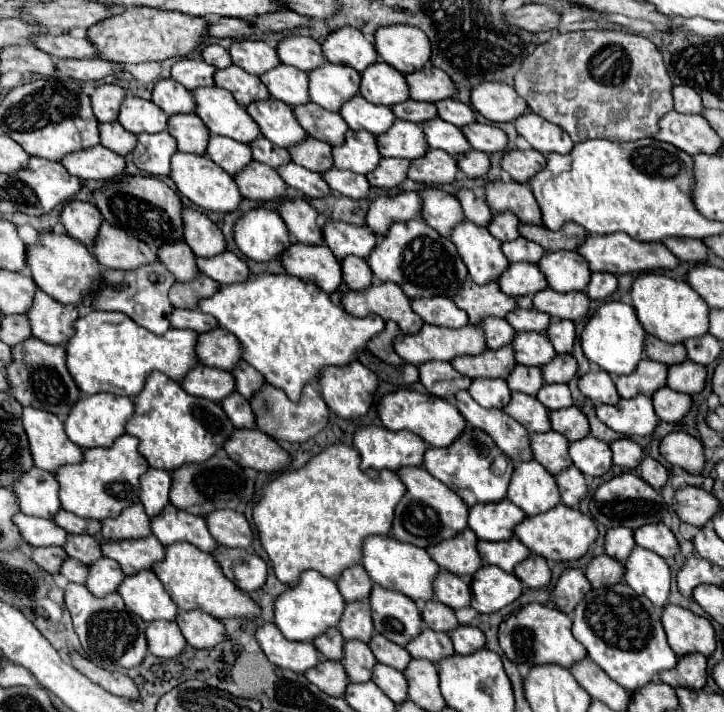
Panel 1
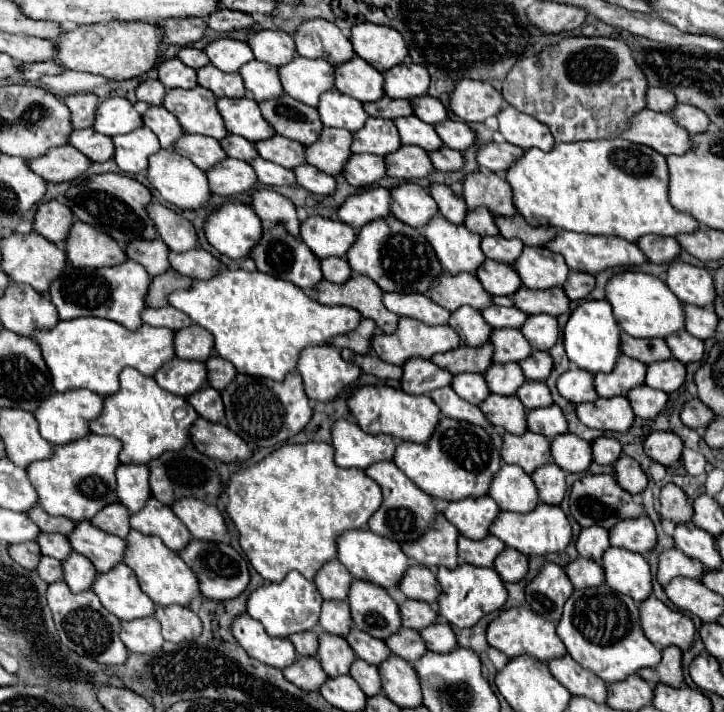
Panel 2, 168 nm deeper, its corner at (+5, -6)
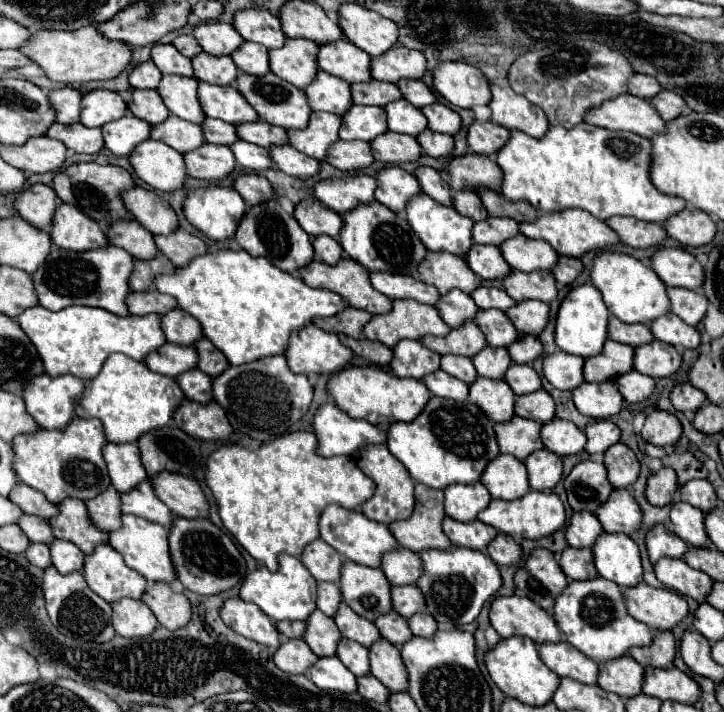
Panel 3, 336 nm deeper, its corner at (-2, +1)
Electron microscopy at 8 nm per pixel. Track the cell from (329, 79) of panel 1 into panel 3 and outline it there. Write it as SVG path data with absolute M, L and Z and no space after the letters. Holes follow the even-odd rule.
M288 39L284 47L268 51L270 71L298 89L304 89L318 73L316 47L318 45L308 39Z

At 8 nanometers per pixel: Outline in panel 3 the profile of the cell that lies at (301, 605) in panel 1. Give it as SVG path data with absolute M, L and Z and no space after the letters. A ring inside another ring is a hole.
M280 553L278 571L272 573L266 567L258 567L246 575L240 587L240 599L258 605L272 621L306 621L308 615L316 609L316 579L308 575L308 569L302 565L300 559Z

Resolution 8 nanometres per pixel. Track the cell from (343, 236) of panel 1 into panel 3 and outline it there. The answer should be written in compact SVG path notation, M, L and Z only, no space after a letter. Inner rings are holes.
M302 199L294 209L294 217L310 237L316 235L338 237L342 229L342 217L332 209L324 207L322 203L318 203L316 199Z

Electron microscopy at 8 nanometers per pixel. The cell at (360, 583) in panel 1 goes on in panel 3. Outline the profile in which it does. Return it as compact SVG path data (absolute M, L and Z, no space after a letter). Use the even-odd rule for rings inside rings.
M322 539L308 543L308 547L304 547L300 555L300 561L316 581L338 583L342 557L332 547L328 547L328 543L324 543Z

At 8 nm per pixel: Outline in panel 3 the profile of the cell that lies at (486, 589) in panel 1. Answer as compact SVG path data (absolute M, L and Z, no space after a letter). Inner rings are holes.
M450 547L444 551L426 549L420 553L424 563L424 573L416 581L416 587L424 593L428 613L438 621L438 625L472 623L482 605L500 589L502 577L498 565L482 551L468 551L468 547Z

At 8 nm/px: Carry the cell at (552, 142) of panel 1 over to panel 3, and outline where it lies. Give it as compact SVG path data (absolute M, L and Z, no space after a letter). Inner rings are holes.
M490 83L492 99L488 103L492 111L492 121L514 131L524 131L532 137L542 137L548 131L548 119L544 111L532 105L522 95L514 93L510 87L498 87Z

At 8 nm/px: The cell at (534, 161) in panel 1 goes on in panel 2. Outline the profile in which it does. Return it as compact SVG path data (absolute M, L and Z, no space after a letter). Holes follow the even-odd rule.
M491 142L491 144L483 146L477 152L477 162L479 162L481 170L503 174L503 170L507 170L509 166L513 166L517 162L517 158L523 156L523 152L525 150L521 150L521 148L513 146L513 144Z

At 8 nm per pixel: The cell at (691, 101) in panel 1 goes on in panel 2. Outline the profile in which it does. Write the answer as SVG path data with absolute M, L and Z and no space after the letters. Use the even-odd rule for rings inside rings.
M649 88L647 90L647 108L655 112L673 112L673 106L677 106L677 98L669 94L665 88Z

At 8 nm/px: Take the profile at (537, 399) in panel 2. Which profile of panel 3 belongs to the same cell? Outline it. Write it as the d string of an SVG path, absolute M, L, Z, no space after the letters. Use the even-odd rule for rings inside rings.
M512 363L508 367L506 375L504 375L504 381L512 387L512 391L516 395L524 395L524 393L532 393L532 391L542 389L540 377L530 365L516 365L516 363Z

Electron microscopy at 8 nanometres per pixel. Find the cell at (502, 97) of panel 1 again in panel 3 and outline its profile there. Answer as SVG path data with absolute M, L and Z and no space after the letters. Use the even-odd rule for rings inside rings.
M444 61L432 69L434 89L452 105L470 109L474 105L488 105L492 93L488 79L478 67L462 61Z

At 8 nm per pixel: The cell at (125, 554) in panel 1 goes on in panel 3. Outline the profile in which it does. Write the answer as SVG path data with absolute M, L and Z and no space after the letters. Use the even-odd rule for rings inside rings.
M64 499L64 503L58 505L58 513L50 521L50 527L54 539L70 541L86 555L90 555L96 545L108 543L108 533L98 531L88 521L86 505L80 503L80 499Z

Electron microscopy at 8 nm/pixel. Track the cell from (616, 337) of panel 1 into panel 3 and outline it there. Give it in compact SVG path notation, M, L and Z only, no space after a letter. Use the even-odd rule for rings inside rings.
M576 285L560 303L560 309L556 313L556 327L554 327L554 343L558 349L580 355L580 357L592 357L602 351L604 339L608 337L608 309L596 291L594 285Z

